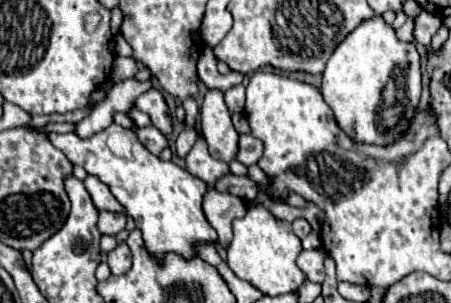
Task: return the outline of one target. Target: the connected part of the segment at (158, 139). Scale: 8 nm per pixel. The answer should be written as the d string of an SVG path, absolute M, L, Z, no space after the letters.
M153 125L143 127L143 129L135 129L135 131L137 131L139 141L141 141L153 155L159 155L165 147L169 147L169 145L167 145L167 137L165 137L159 129L155 129Z

